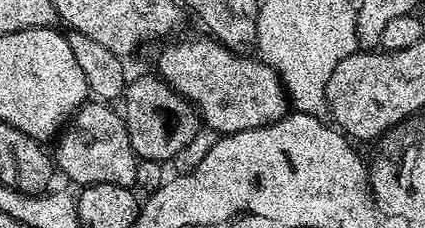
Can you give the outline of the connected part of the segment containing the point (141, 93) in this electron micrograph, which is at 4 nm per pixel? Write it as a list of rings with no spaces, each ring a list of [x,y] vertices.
[[[158,75],[151,76],[127,82],[122,116],[137,158],[168,163],[200,132],[202,122],[196,108],[181,93],[175,93]]]

